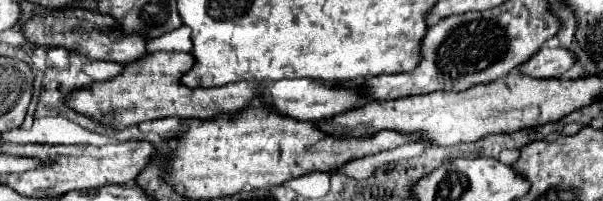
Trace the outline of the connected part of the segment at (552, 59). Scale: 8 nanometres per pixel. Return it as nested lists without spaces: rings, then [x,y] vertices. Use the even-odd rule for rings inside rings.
[[[541,47],[527,63],[517,67],[521,73],[531,77],[563,77],[573,65],[577,63],[577,57],[573,51],[563,47]]]

